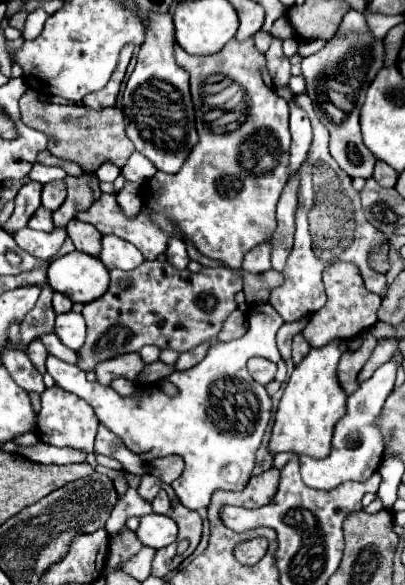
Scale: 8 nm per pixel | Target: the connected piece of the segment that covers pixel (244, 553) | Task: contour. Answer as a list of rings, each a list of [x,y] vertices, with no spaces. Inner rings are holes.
[[[251,538],[251,540],[245,540],[245,542],[239,542],[233,550],[235,558],[241,562],[241,564],[257,564],[267,552],[267,538]]]

